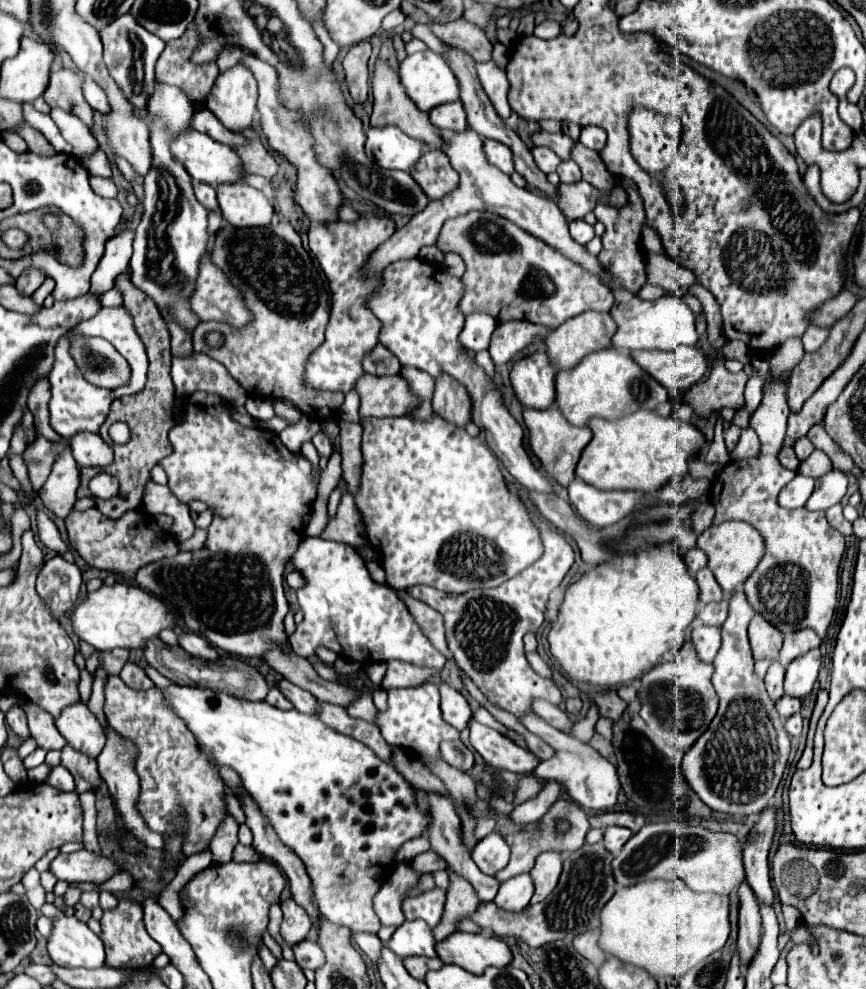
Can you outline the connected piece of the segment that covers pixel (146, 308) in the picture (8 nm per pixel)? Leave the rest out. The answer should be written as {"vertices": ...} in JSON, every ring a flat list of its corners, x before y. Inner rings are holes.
{"vertices":[[124,274,118,278,118,288,124,294,124,306,130,310,130,314,134,316,134,324,136,324,136,332,142,336,148,358,150,358,150,370,148,370,148,382,144,386,144,390,132,394,132,396,122,396,120,400,114,400,112,410,108,414,108,420,104,422,104,426,100,428,100,436,112,446,114,450,114,462,106,468,82,468,80,470,80,488,78,488,78,498,82,496,90,496,88,492,88,482,92,476,96,476,98,472,108,472,112,476,116,476,120,480,120,494,110,498,110,500,100,500,94,498,96,508,106,514,108,518,120,518,124,512,128,512,128,508,136,508,142,502,142,492,144,492,144,484,150,480,150,470,162,460,166,458,172,448,170,448,170,440,168,440,168,430,172,428,172,416,170,416,170,406,174,402,174,384,170,378,170,334,166,328,166,322,162,318,162,314,158,312,158,306,154,304,154,300,150,300,150,296,146,296,142,290,134,288,130,278],[124,420,130,428,130,440,122,446,114,444,112,438,108,436,108,428,112,426,112,422]]}

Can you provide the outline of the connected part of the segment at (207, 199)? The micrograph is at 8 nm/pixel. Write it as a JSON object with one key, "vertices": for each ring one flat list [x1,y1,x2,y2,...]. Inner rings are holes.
{"vertices":[[192,182,194,184,194,192,198,202,206,208,206,210,218,210,218,200,216,200,216,190,208,184,202,182]]}

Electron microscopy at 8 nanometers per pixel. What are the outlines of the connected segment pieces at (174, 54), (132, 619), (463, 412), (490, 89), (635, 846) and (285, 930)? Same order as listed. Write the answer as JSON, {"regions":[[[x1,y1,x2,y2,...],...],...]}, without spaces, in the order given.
{"regions":[[[190,26,180,38,170,40,158,58,156,78,166,84,174,84,186,92,192,104,204,102,216,80,216,62,192,64,190,56,198,46,198,34]],[[116,582,114,586,102,586,100,590,90,592,88,598,74,608,72,624,78,638,86,640,100,652,114,648,132,650,144,648,146,642,158,638,162,630,172,630,176,626,176,616,162,600,138,588,136,584]],[[442,376,440,380,436,378,432,408,438,416,450,420,460,428,464,428,470,422,470,408,472,408,470,396,466,388,460,382,452,380,450,376]],[[492,60,476,64,476,72,478,72,480,84,484,92,488,94,490,102,494,102,494,110,498,110,498,116,502,116,502,120,508,120,512,110,506,100,506,90,508,90,506,72,500,70]],[[674,820,646,824,636,832,612,862,614,880,618,886,634,886,644,880,682,880,694,892,730,894,736,890,744,874,744,864,734,834,710,832,702,826,682,826]],[[292,898,284,900,280,906,284,912,280,934,286,940,286,944,294,946,294,944,306,940,308,932,312,928,312,920,310,920,310,916,306,916,306,910,302,906,298,906]]]}

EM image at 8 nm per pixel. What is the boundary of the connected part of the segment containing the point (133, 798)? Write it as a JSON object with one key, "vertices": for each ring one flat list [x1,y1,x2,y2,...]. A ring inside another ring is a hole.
{"vertices":[[106,724,106,746,104,750,100,752,98,756,98,770,100,770,100,776,102,780,106,782,108,786,108,792,110,792,110,798,114,800,116,804,116,810,120,812,120,818,124,822,124,828,126,832,130,832,140,844,148,846,148,848,162,848,164,846,164,840,162,840,162,834,158,832,150,832,150,828,146,828,146,822,142,820,142,814,138,812,136,808,136,802,138,802,138,796,140,796,140,778,134,770,134,760,138,756,138,748,134,744,130,744,130,740,126,740,124,736,118,736,118,732,114,732,108,724]]}

